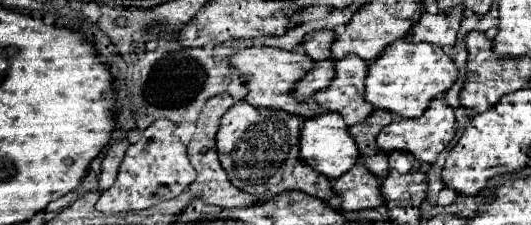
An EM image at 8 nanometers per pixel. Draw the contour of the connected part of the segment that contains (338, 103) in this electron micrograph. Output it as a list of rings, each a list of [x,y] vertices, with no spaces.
[[[349,54],[341,60],[335,60],[335,78],[331,80],[329,88],[317,90],[313,98],[319,102],[323,110],[339,112],[347,126],[363,122],[373,106],[365,102],[365,76],[367,76],[367,62]]]

